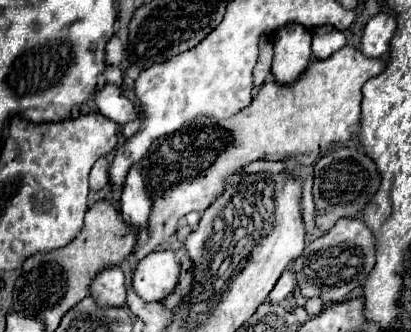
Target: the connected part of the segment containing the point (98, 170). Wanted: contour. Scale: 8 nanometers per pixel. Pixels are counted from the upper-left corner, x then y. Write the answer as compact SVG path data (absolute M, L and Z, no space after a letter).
M98 158L90 170L90 188L100 190L108 184L108 162L106 158Z

